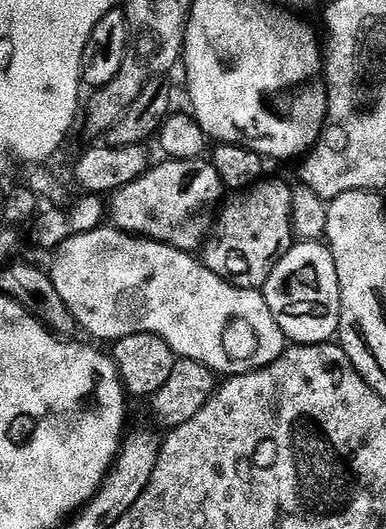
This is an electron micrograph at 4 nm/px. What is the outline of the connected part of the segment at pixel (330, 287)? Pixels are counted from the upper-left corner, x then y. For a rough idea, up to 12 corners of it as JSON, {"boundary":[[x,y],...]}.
{"boundary":[[300,241],[275,260],[262,294],[293,344],[341,330],[332,254]]}

